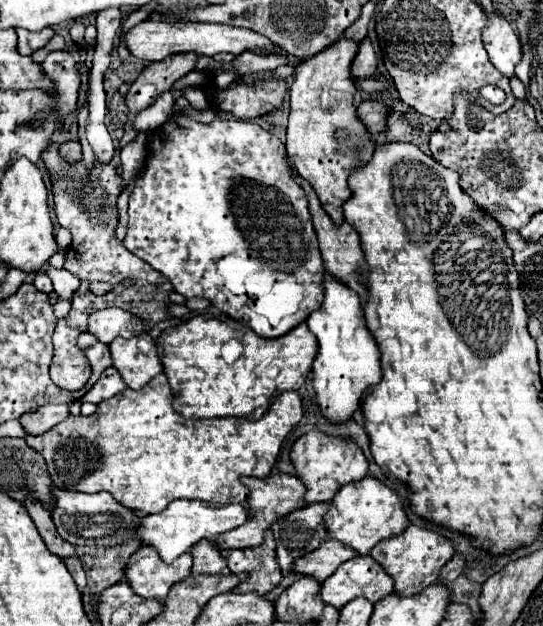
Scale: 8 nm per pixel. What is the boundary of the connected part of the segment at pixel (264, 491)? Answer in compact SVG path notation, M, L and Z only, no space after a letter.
M271 474L267 478L243 478L241 480L249 488L249 498L245 502L245 508L249 508L249 520L213 540L219 550L229 550L229 548L249 548L249 546L259 546L263 542L265 530L279 520L281 516L299 510L305 506L303 496L305 496L305 486L297 476L291 474Z

